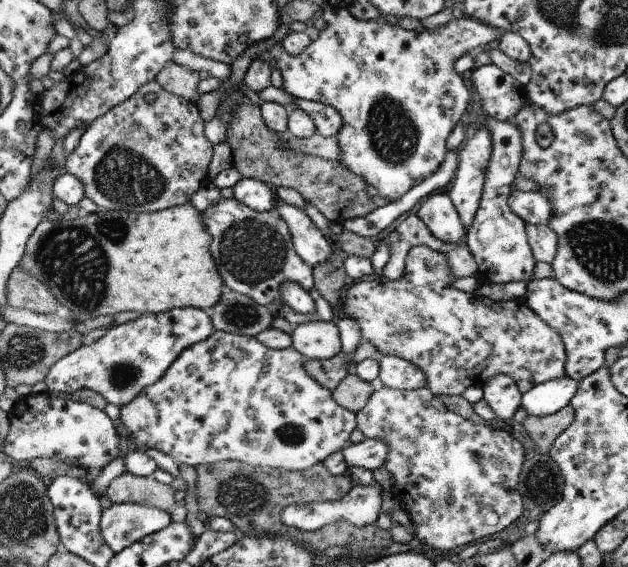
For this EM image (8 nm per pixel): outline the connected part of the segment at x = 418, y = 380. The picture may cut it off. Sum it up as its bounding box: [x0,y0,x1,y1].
[379,356,427,391]

